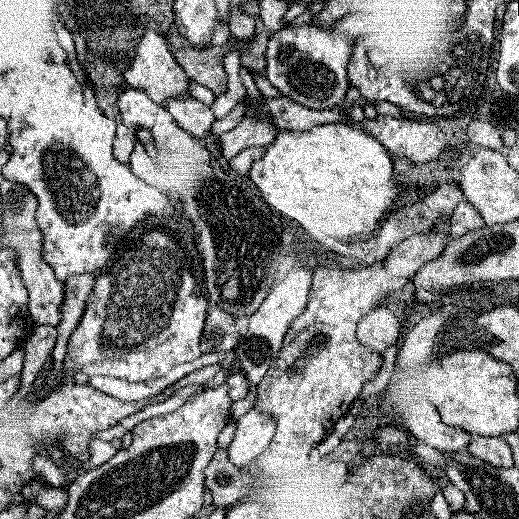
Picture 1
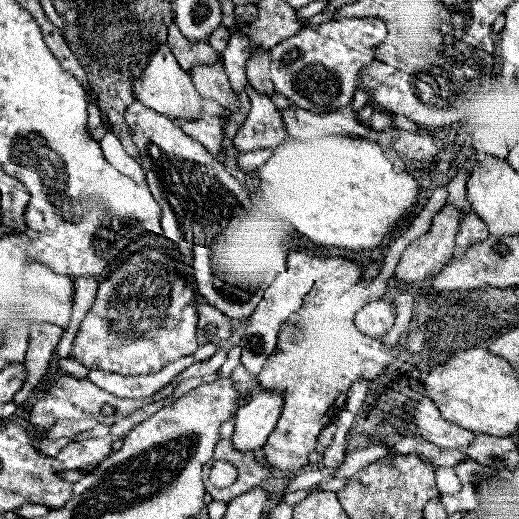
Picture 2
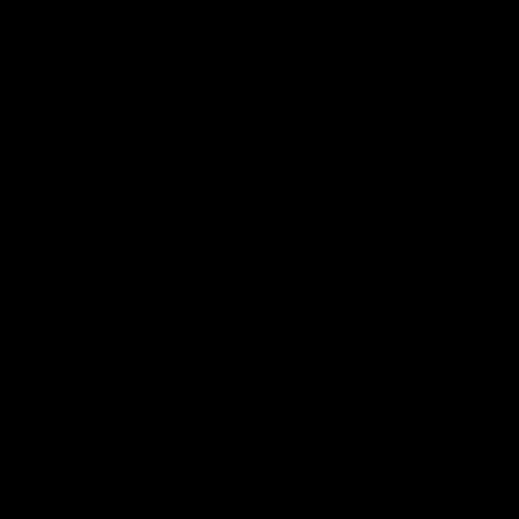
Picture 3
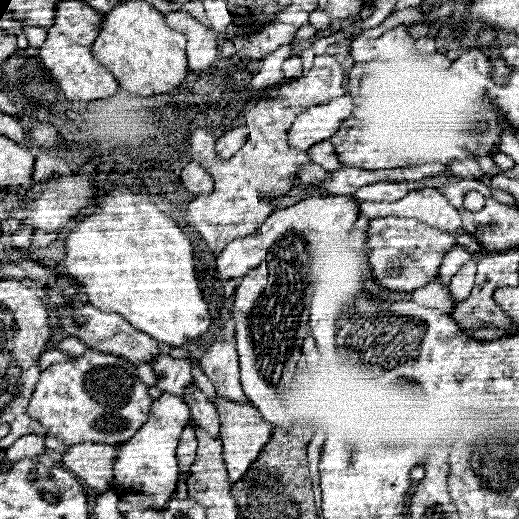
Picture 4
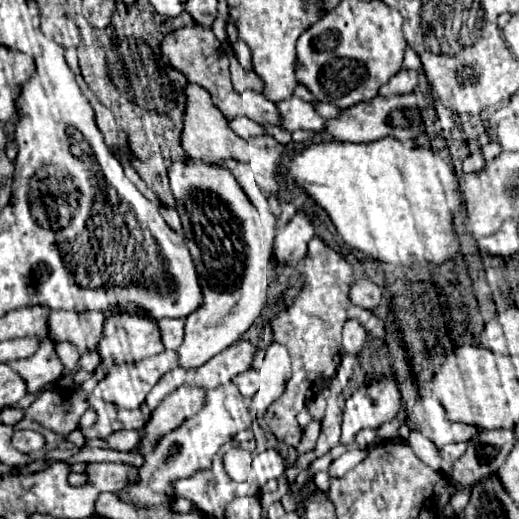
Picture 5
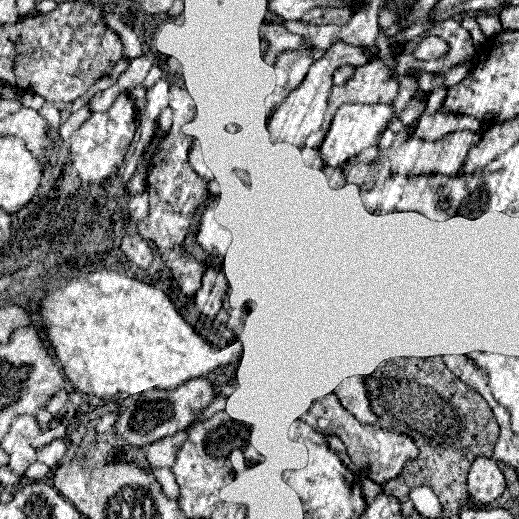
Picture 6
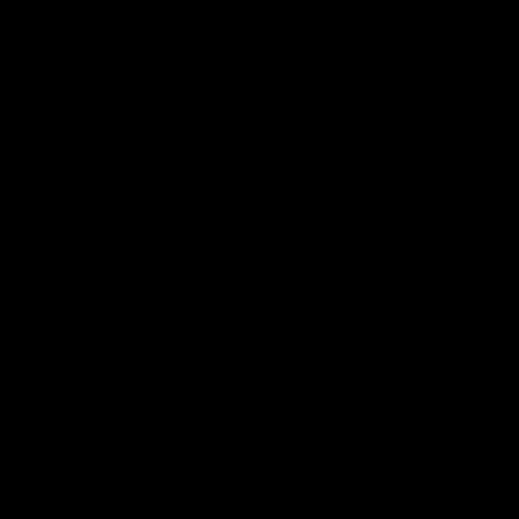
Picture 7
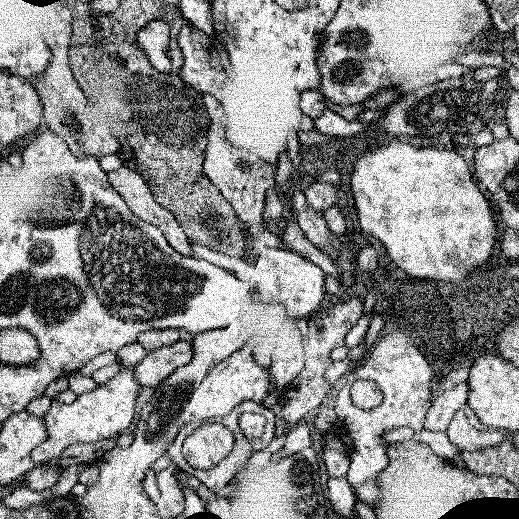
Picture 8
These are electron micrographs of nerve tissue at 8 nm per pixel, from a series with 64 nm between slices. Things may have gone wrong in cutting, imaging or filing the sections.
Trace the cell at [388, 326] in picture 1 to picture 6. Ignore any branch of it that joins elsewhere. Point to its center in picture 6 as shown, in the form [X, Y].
[138, 252]

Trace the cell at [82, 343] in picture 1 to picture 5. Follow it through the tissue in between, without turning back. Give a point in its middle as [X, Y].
[127, 338]

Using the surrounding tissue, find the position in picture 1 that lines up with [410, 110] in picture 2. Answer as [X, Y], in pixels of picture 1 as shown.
[408, 104]

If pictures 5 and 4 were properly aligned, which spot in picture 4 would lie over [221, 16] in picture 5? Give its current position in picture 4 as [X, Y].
[170, 517]

